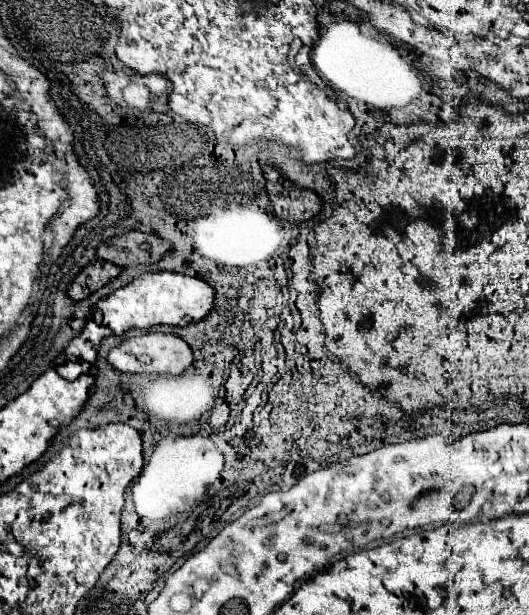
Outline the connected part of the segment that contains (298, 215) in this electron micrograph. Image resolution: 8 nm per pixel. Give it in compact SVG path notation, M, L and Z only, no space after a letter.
M271 164L263 166L267 178L269 200L275 208L275 216L285 220L309 220L317 216L323 208L323 200L313 190L301 190L295 182L285 178L281 170Z

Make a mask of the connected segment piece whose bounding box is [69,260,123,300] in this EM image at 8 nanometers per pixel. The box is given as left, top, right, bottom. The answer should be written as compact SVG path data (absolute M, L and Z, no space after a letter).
M97 260L95 264L89 264L87 268L83 268L81 274L73 280L73 284L69 286L69 296L73 300L83 300L91 296L95 290L103 288L109 280L117 278L121 272L123 272L121 266L115 266L105 260Z

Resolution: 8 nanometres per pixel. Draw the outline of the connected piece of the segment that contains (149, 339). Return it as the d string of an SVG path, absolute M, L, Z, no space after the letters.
M151 332L151 334L141 334L135 338L125 340L117 348L109 352L109 362L129 374L169 374L169 376L179 376L183 374L191 364L193 364L193 352L191 348L175 334L161 334L161 332Z

